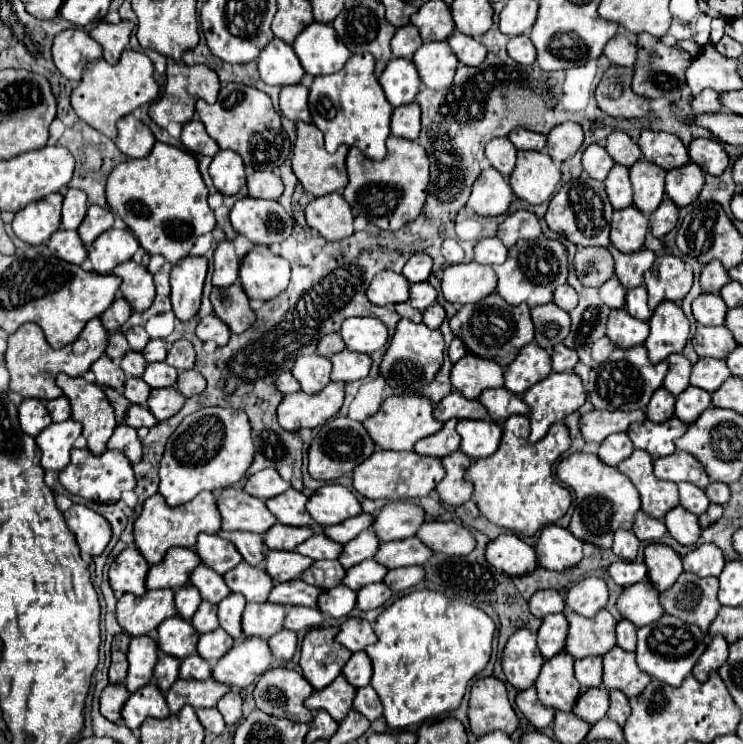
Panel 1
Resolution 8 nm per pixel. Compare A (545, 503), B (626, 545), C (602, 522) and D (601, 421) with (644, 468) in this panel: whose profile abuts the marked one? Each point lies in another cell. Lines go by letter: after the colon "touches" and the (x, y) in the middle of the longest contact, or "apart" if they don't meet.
A: apart
B: apart
C: touches (631, 483)
D: apart

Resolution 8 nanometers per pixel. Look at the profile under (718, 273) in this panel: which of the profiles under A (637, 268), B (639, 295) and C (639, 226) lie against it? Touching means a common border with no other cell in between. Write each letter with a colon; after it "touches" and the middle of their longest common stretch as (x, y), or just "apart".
A: apart
B: apart
C: apart

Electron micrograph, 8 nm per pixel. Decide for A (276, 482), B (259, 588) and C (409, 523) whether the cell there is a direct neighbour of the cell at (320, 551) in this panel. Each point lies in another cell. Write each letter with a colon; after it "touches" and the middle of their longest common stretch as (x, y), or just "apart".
A: apart
B: apart
C: apart

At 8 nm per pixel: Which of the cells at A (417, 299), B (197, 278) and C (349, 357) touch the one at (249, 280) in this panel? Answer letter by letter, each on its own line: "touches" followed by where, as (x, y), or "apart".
A: apart
B: apart
C: apart

